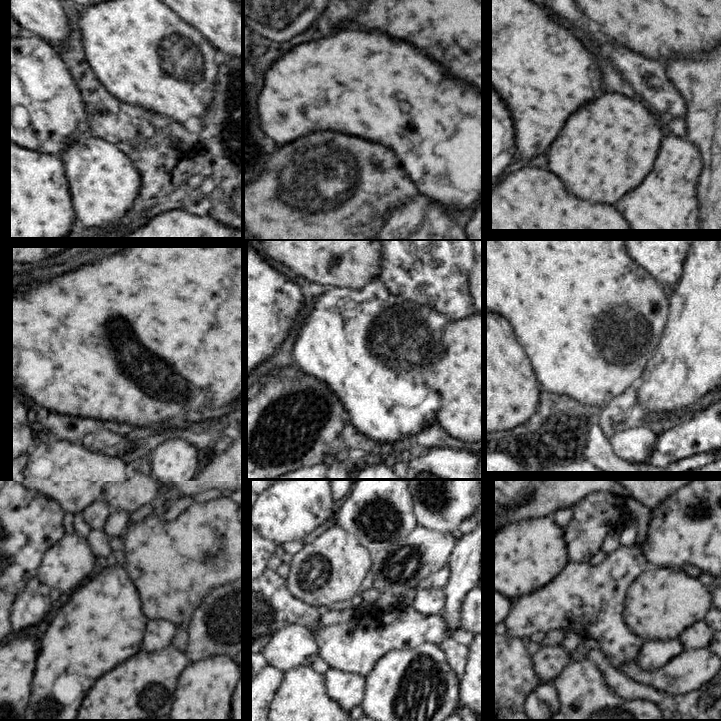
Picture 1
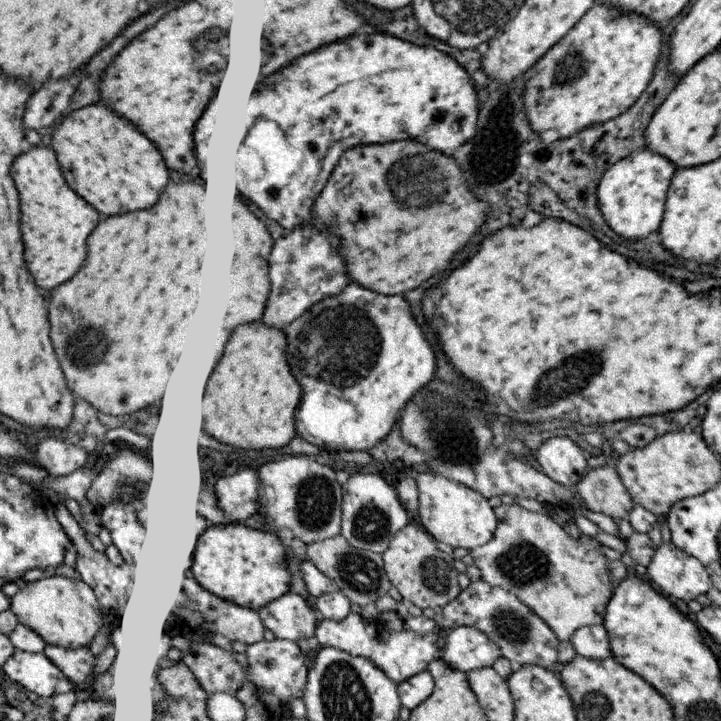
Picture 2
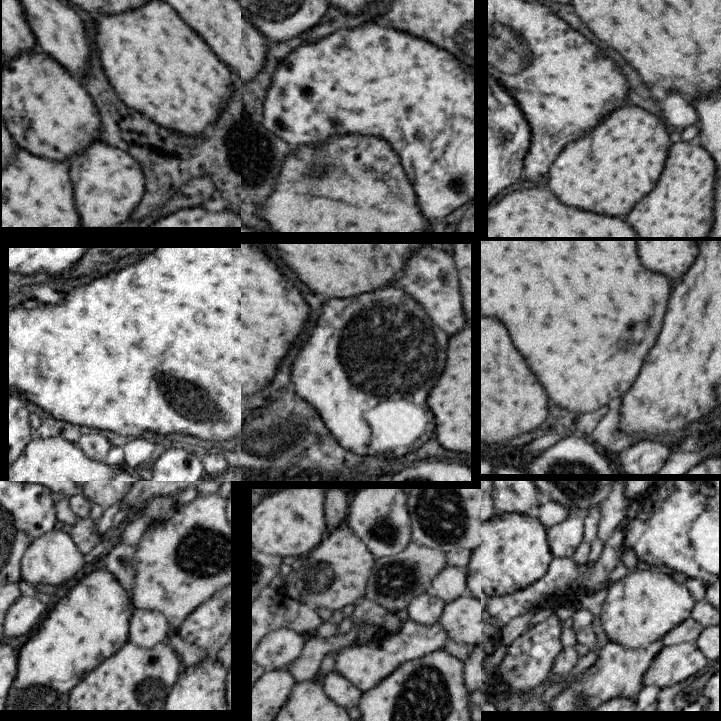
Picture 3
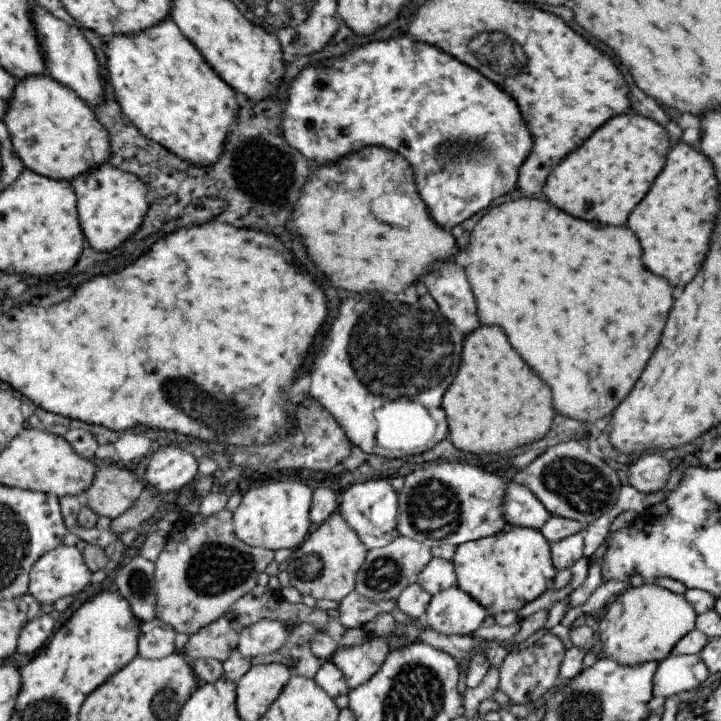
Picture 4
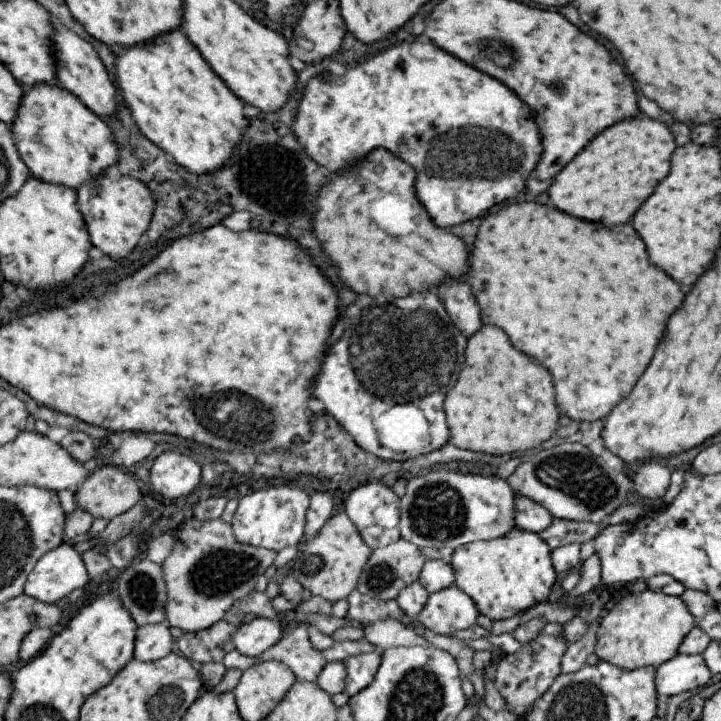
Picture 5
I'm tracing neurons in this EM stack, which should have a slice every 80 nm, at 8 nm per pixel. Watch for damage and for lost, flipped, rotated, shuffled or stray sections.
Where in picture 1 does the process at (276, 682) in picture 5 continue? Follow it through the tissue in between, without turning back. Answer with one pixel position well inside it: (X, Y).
(267, 681)

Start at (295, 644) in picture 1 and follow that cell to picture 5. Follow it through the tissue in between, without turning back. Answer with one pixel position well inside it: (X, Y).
(260, 635)

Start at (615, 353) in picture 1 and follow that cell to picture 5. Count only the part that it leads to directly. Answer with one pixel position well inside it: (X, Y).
(581, 298)

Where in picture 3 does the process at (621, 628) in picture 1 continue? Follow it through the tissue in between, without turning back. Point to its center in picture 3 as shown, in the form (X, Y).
(549, 592)

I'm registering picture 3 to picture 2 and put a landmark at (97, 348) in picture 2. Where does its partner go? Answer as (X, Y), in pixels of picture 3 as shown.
(610, 343)

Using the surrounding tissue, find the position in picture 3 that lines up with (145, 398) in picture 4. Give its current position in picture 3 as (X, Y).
(154, 406)

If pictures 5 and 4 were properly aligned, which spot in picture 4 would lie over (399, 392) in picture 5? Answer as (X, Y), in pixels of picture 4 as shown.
(399, 392)

